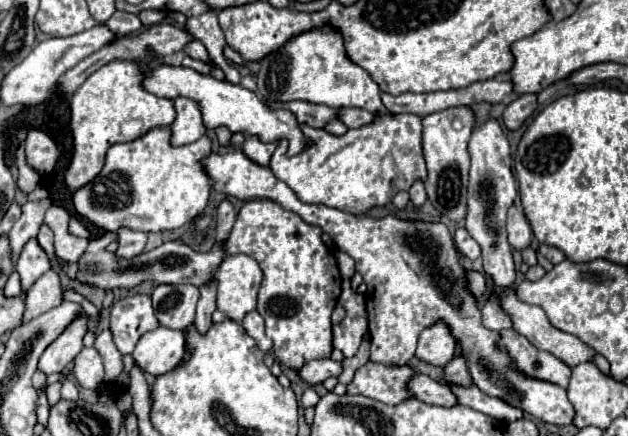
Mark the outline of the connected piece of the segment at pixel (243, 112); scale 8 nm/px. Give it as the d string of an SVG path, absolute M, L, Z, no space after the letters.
M152 66L144 72L142 80L144 90L160 96L160 98L180 98L186 96L194 100L200 106L204 126L208 130L216 130L220 126L228 128L232 134L244 134L244 136L256 136L260 142L276 142L276 140L288 140L288 156L300 154L308 146L308 138L302 134L300 124L296 116L290 110L284 108L270 108L262 98L258 98L252 90L246 90L240 84L232 84L228 80L218 80L210 74L200 74L186 66Z

